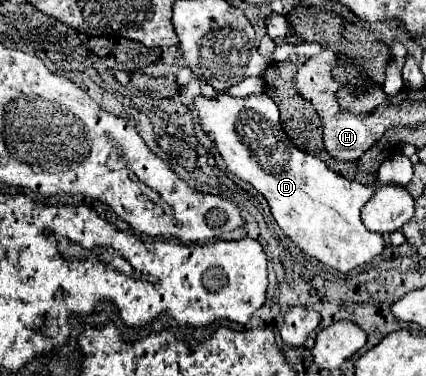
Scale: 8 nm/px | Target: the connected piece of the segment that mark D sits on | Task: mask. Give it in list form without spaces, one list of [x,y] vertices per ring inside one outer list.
[[[220,93],[216,99],[206,99],[198,97],[194,101],[202,129],[208,133],[208,137],[214,141],[216,149],[220,151],[226,167],[240,177],[242,181],[248,181],[254,189],[258,189],[266,201],[270,203],[270,211],[280,225],[280,229],[310,257],[318,259],[326,267],[332,267],[336,271],[348,273],[364,263],[370,263],[376,255],[384,251],[384,239],[378,233],[372,233],[364,227],[360,221],[360,209],[364,203],[372,197],[374,185],[360,185],[356,181],[344,179],[342,175],[334,173],[332,169],[326,167],[324,161],[320,161],[314,155],[298,151],[288,135],[280,127],[278,119],[278,109],[276,103],[266,95],[248,95],[248,97],[230,97],[228,93]]]

